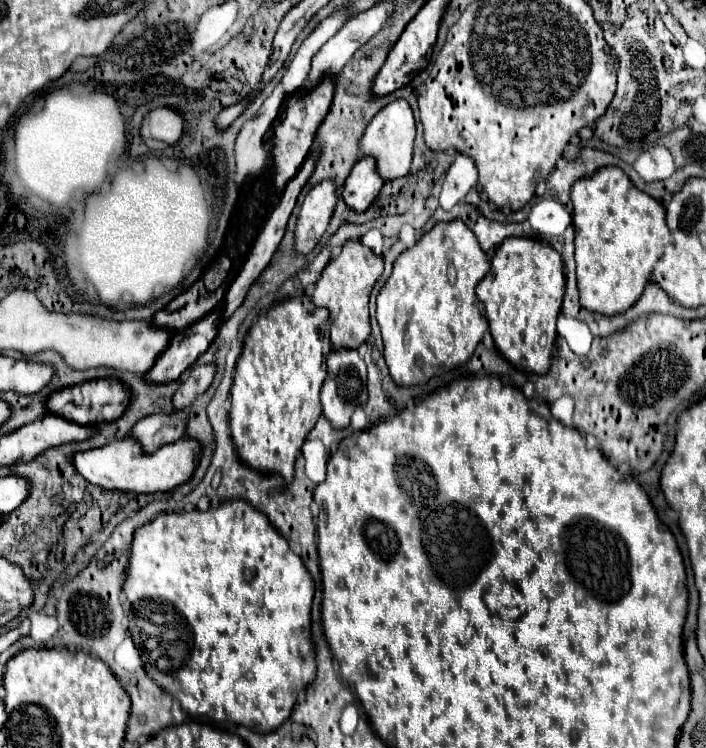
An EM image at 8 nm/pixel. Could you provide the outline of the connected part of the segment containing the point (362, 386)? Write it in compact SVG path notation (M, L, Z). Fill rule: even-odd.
M339 348L331 350L327 356L327 378L321 388L321 406L323 414L329 418L329 422L335 428L345 428L351 422L351 414L357 406L363 406L367 402L367 368L357 350L351 348Z

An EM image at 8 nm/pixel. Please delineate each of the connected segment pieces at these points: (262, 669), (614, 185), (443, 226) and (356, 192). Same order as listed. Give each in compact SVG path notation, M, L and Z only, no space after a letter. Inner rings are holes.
M225 500L209 506L207 510L191 510L179 514L159 514L155 520L137 528L129 568L125 578L125 600L129 602L129 626L135 638L135 646L141 652L143 668L151 676L151 680L163 688L167 694L181 702L183 712L191 716L209 716L213 720L229 720L241 724L253 732L273 732L277 730L291 714L297 692L307 688L315 678L315 654L311 646L311 602L313 602L313 580L307 568L297 554L289 550L289 542L271 526L267 516L255 510L247 500ZM249 568L253 572L251 584L243 580L243 570ZM149 640L155 640L155 646L143 646Z
M615 166L595 170L571 186L575 262L579 300L585 310L599 314L625 312L639 300L655 262L653 248L663 248L671 236L665 224L665 208L641 192L629 176Z
M463 220L439 222L431 232L419 238L413 248L405 250L395 260L393 272L377 296L377 322L385 342L385 362L395 384L425 384L431 376L449 372L473 356L477 344L487 332L487 318L475 296L475 286L487 272L489 258L479 248L475 234L463 224Z
M363 156L351 170L349 178L345 180L343 200L347 202L349 208L357 212L365 212L375 202L383 186L385 182L383 182L383 176L379 174L375 158Z

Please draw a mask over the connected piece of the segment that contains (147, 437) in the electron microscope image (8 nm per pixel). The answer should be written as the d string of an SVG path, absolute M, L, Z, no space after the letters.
M173 412L171 416L153 414L135 424L131 438L139 442L145 454L153 454L155 450L173 444L175 440L179 440L179 436L183 436L185 420L187 412Z

